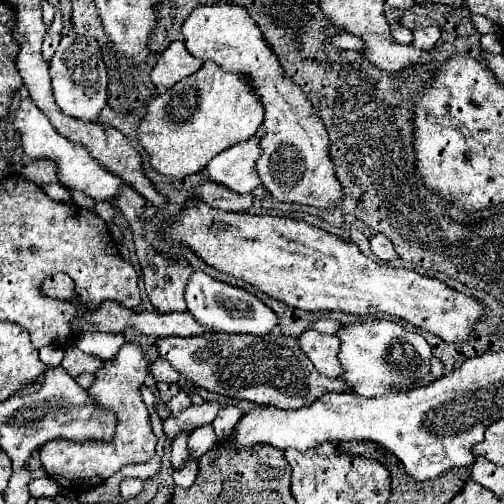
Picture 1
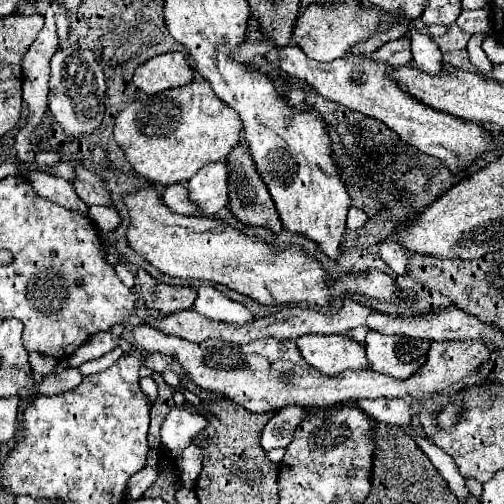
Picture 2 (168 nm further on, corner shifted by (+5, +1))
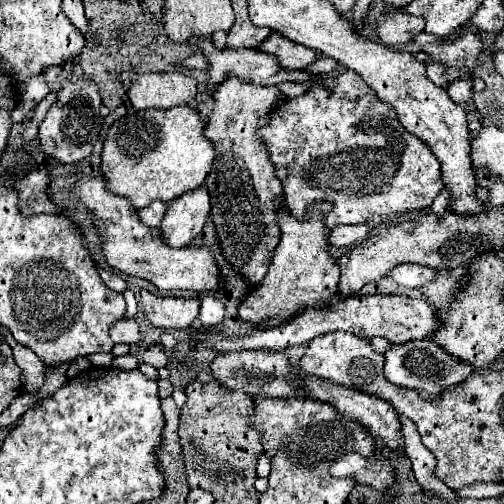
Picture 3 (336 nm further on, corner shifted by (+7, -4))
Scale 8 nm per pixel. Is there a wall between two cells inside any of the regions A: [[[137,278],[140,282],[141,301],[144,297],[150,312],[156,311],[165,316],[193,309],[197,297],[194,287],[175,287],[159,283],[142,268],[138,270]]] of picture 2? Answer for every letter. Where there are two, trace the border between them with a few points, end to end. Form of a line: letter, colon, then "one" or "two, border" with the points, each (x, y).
A: one

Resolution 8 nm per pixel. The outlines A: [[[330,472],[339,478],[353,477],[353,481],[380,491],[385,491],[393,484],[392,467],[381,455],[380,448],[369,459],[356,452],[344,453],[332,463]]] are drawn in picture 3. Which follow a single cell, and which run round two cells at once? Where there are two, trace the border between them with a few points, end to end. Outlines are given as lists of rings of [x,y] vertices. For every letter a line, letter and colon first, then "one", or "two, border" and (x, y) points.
A: one

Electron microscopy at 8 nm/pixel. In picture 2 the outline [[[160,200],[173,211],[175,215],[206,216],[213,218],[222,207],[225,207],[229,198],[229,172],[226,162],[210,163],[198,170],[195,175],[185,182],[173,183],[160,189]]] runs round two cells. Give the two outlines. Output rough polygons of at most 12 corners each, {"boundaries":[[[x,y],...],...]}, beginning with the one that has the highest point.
{"boundaries":[[[226,162],[185,182],[197,216],[213,218],[229,198]],[[185,184],[160,189],[160,200],[175,215],[195,216]]]}

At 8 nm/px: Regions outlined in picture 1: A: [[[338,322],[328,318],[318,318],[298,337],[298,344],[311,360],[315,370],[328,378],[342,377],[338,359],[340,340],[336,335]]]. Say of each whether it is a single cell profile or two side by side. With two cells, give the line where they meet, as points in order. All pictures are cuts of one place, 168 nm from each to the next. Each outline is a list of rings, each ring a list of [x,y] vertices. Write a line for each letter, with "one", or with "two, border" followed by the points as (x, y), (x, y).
A: two, border (310, 327), (323, 333), (333, 333), (335, 335)

